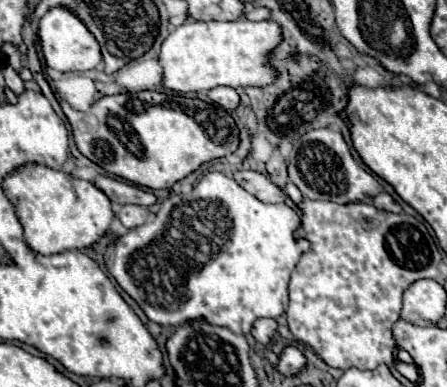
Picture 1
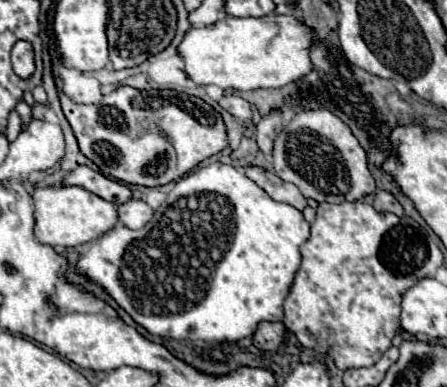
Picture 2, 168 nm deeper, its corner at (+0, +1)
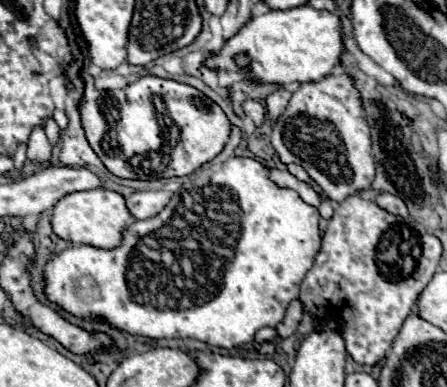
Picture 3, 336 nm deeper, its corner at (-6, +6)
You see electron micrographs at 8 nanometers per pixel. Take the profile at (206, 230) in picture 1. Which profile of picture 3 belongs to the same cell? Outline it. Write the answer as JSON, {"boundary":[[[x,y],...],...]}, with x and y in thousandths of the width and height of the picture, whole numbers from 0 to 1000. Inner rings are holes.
{"boundary":[[[519,406],[510,411],[497,437],[479,442],[470,457],[434,457],[407,478],[398,499],[385,504],[380,525],[349,556],[327,571],[300,571],[273,602],[273,628],[255,643],[219,643],[206,633],[166,633],[157,643],[134,649],[107,685],[103,685],[103,767],[121,778],[130,793],[148,798],[170,819],[224,819],[237,824],[251,845],[277,850],[295,866],[322,866],[336,876],[447,876],[465,891],[519,902],[546,886],[559,886],[568,860],[586,845],[617,845],[635,814],[644,788],[667,773],[671,731],[685,700],[698,690],[698,664],[707,643],[716,643],[716,587],[711,587],[716,550],[707,535],[680,525],[662,494],[626,488],[600,463],[600,437],[564,411],[564,406]]]}

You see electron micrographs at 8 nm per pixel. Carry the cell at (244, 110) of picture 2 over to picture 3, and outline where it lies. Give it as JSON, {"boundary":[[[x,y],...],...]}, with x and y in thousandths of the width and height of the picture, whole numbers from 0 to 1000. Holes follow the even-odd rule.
{"boundary":[[[555,256],[555,261],[541,266],[541,282],[546,282],[546,292],[550,292],[573,323],[582,323],[582,318],[591,313],[591,276],[586,276],[577,261]]]}

